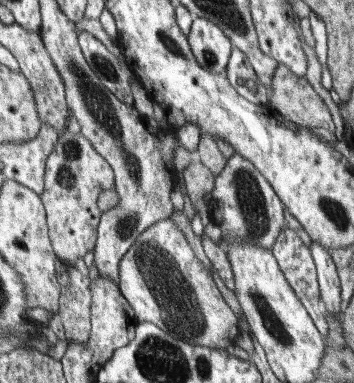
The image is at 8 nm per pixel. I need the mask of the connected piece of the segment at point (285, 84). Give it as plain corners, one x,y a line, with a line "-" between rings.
278,64
275,74
273,74
273,80
271,80
271,93
268,104
283,118
287,118
289,121
307,129
324,128
335,134
335,125
327,105
324,104
324,101
305,77
297,76
285,65

